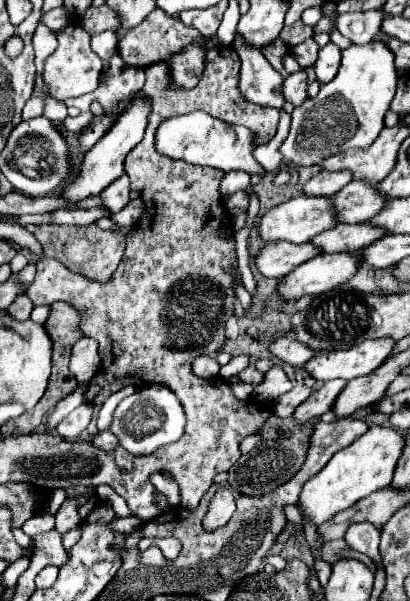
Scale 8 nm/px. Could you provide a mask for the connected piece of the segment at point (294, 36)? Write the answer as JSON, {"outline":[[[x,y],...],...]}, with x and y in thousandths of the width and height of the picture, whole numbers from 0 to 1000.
{"outline":[[[727,35],[727,38],[712,42],[712,45],[693,45],[683,65],[688,65],[702,78],[717,78],[717,75],[741,72],[751,62],[761,62],[761,55],[766,55],[761,45],[746,45],[737,35]]]}

